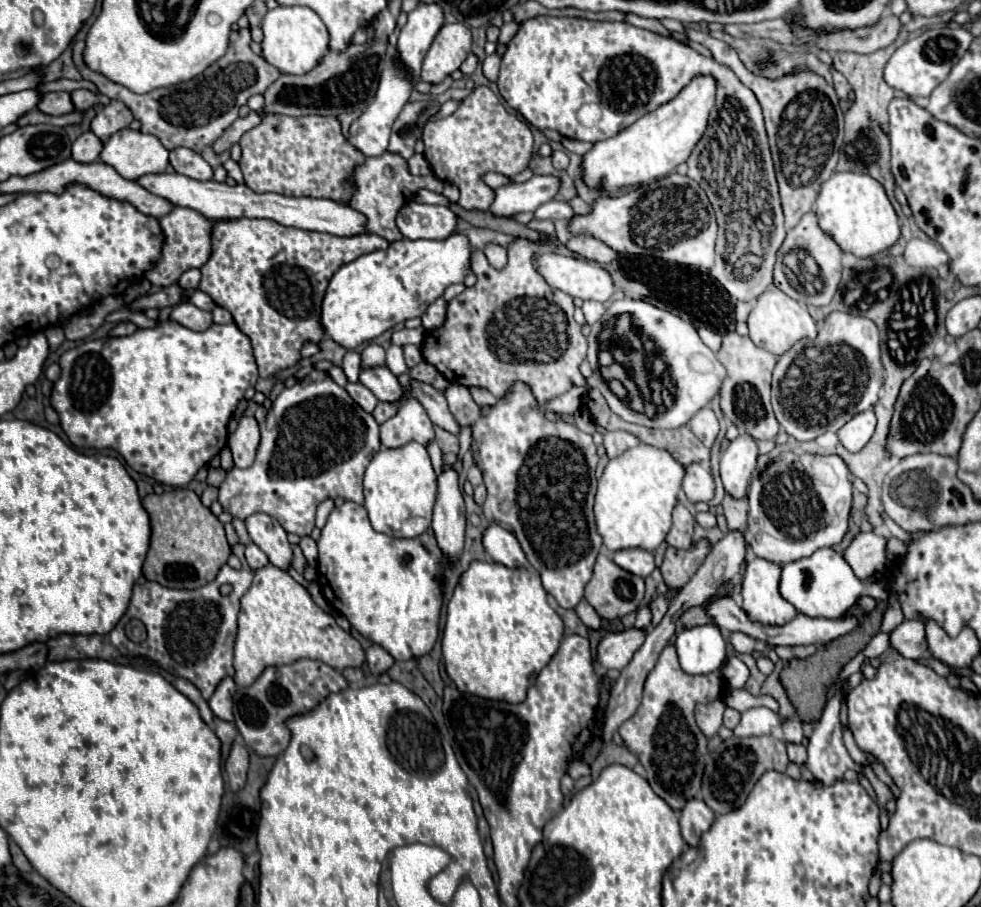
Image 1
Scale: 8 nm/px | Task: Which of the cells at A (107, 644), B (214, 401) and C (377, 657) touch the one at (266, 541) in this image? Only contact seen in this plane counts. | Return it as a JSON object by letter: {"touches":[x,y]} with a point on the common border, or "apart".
{"A":"apart","B":"apart","C":"apart"}

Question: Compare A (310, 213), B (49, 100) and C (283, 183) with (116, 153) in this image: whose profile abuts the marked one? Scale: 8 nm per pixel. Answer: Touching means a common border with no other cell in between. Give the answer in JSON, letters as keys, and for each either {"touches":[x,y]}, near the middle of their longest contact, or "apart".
{"A":{"touches":[151,172]},"B":"apart","C":"apart"}

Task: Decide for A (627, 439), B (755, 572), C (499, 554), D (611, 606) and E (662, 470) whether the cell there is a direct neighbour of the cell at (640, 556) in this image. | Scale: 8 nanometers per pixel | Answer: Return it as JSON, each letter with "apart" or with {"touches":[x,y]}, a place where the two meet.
{"A":"apart","B":"apart","C":"apart","D":{"touches":[624,569]},"E":{"touches":[633,548]}}

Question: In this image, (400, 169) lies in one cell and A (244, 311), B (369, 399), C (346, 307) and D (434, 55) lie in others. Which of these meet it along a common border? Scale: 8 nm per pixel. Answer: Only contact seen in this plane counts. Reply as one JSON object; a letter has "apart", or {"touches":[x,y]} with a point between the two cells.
{"A":{"touches":[378,235]},"B":"apart","C":{"touches":[396,239]},"D":"apart"}

